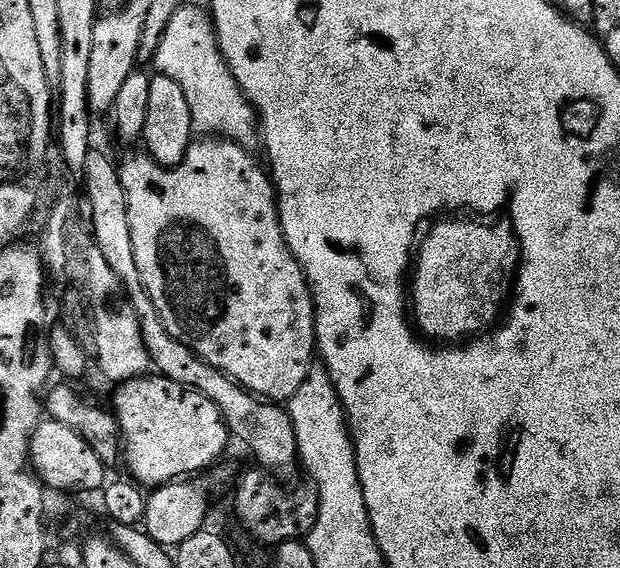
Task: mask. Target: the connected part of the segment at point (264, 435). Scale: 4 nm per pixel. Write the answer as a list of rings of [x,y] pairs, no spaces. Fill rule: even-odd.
[[[97,148],[90,149],[85,161],[83,177],[85,177],[85,194],[89,197],[89,214],[93,217],[93,222],[91,221],[92,236],[97,241],[99,252],[103,252],[103,260],[107,260],[107,264],[111,266],[111,272],[121,281],[126,294],[129,295],[129,303],[133,306],[137,317],[141,319],[141,335],[143,336],[143,344],[149,353],[152,369],[160,377],[170,378],[175,384],[189,386],[193,390],[198,390],[203,396],[207,396],[207,400],[211,400],[219,408],[219,412],[225,421],[225,427],[229,430],[230,435],[236,441],[238,438],[243,445],[249,446],[250,452],[257,457],[256,465],[260,469],[269,471],[270,474],[277,475],[278,479],[289,480],[289,477],[296,470],[299,470],[299,459],[297,457],[295,428],[291,424],[288,409],[284,405],[258,398],[257,395],[244,390],[238,382],[231,381],[223,372],[211,368],[211,364],[207,364],[203,359],[193,354],[191,348],[187,348],[179,340],[175,340],[169,335],[167,328],[161,323],[161,317],[157,314],[157,309],[151,300],[151,296],[145,291],[145,285],[139,276],[139,266],[135,264],[135,248],[131,248],[131,226],[127,220],[125,193],[121,184],[121,172],[118,163],[116,161],[113,163],[107,155],[100,154]]]

